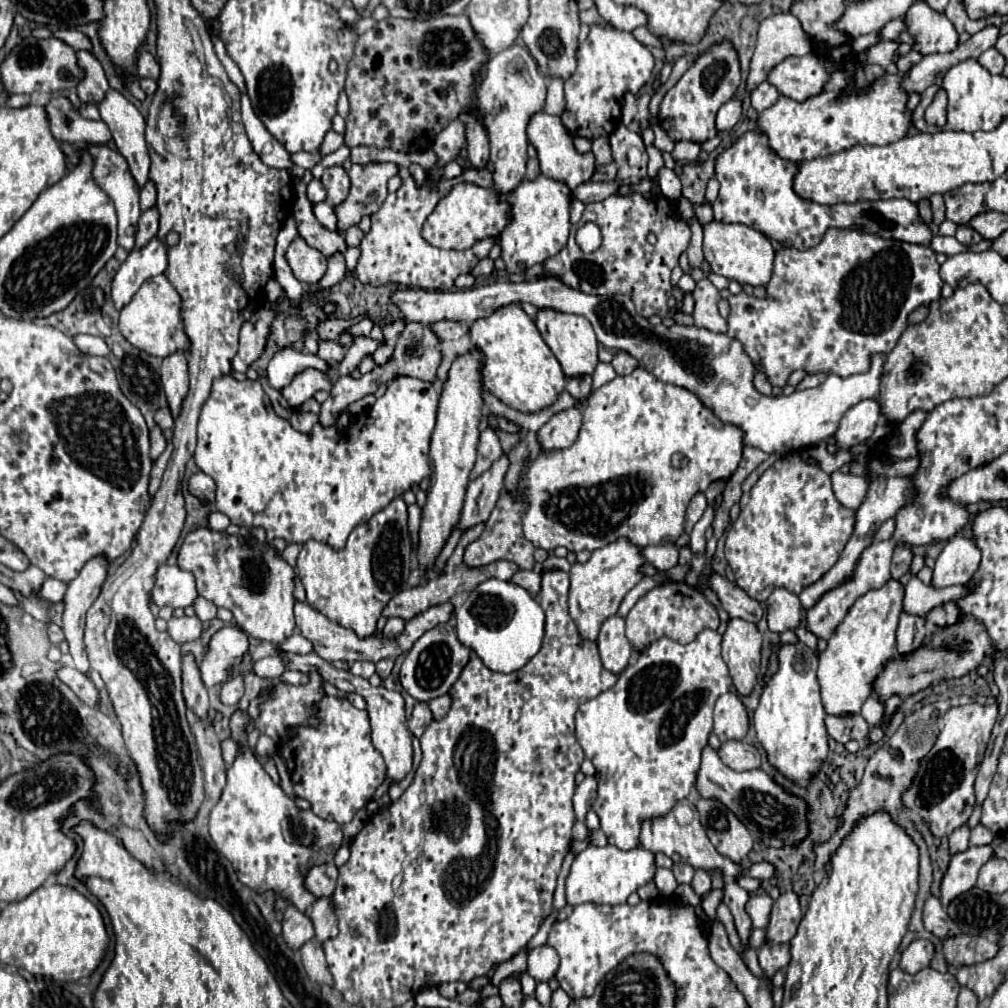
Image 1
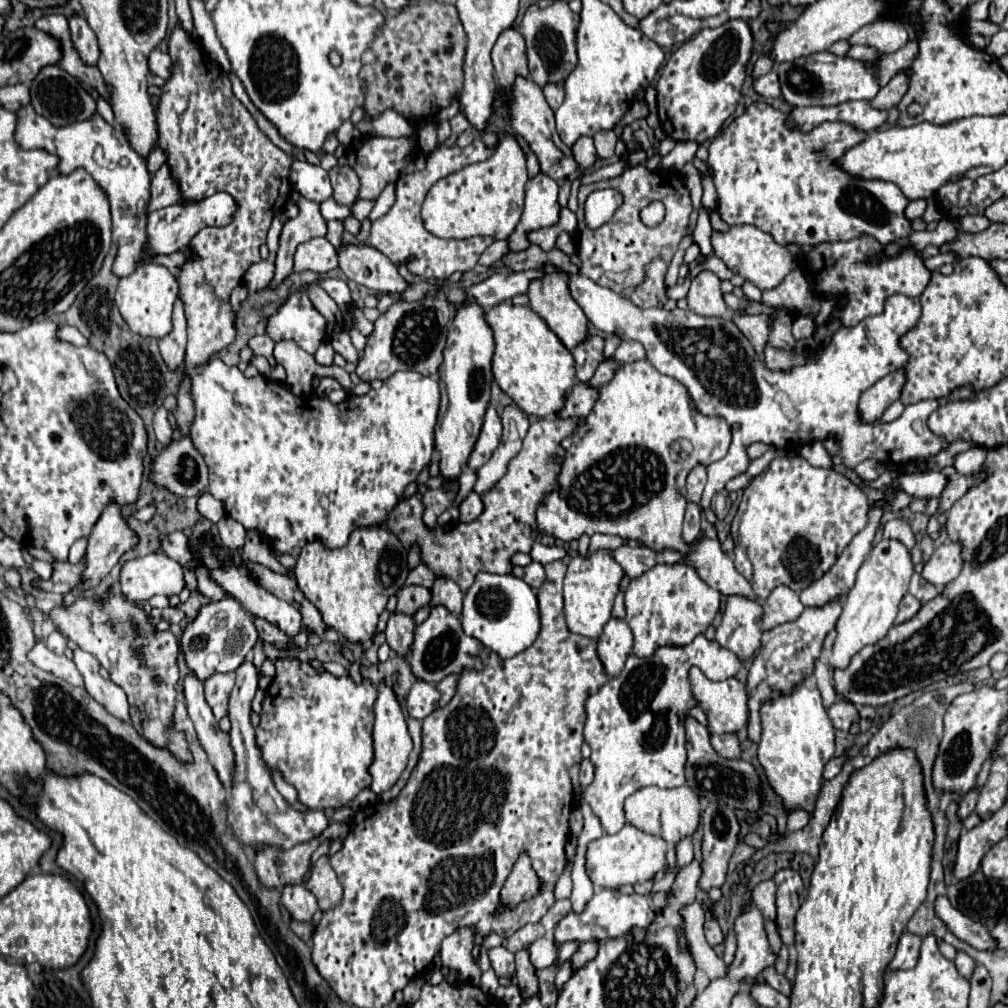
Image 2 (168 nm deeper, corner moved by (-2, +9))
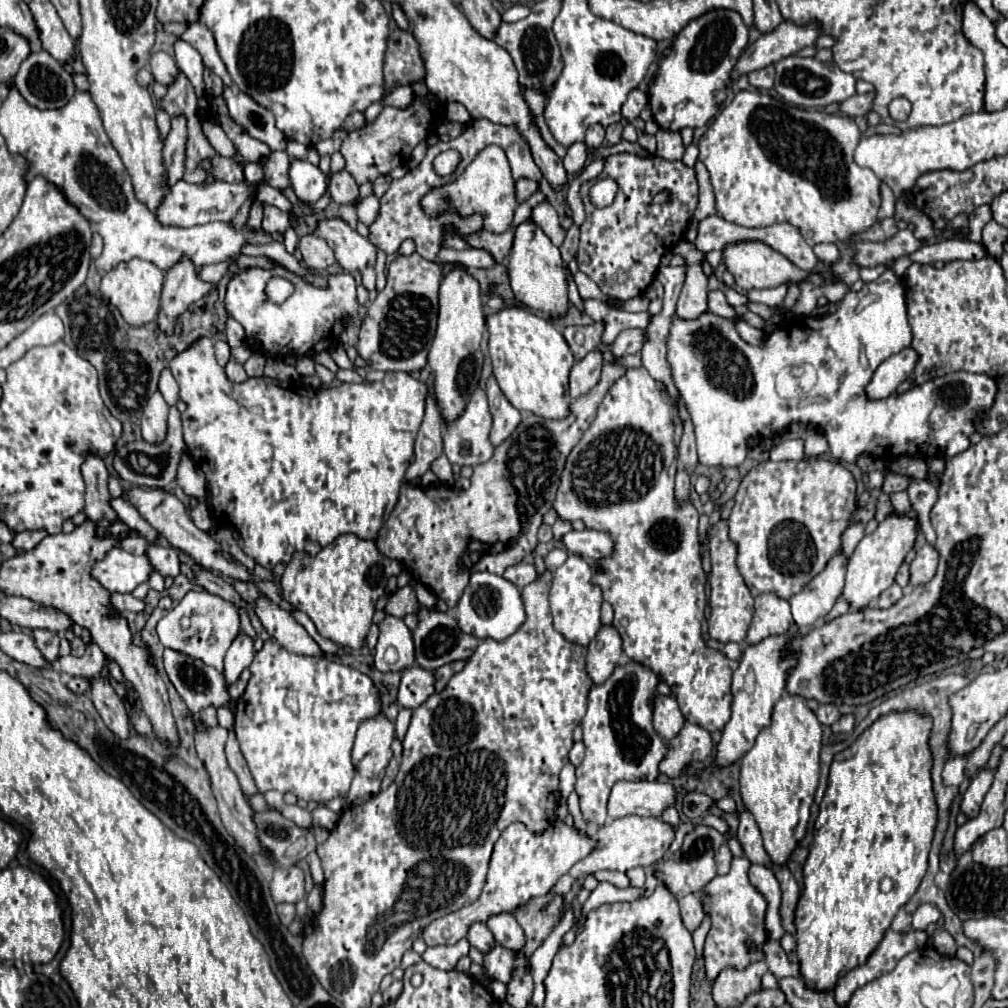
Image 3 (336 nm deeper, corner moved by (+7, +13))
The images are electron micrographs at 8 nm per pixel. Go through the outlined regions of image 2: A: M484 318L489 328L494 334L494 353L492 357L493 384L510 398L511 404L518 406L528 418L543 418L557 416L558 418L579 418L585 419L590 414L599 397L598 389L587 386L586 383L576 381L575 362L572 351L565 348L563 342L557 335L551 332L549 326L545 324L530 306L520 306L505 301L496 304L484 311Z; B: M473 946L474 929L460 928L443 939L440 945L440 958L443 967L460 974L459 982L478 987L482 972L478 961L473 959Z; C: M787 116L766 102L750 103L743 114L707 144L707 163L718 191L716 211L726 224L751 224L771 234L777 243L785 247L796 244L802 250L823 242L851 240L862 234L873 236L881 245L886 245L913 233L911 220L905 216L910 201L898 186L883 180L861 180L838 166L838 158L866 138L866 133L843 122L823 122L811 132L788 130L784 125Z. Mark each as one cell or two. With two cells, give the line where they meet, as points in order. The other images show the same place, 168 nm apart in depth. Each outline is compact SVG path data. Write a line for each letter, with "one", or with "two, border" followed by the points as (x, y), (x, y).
A: two, border (576, 381), (567, 394), (557, 415)
B: one
C: one

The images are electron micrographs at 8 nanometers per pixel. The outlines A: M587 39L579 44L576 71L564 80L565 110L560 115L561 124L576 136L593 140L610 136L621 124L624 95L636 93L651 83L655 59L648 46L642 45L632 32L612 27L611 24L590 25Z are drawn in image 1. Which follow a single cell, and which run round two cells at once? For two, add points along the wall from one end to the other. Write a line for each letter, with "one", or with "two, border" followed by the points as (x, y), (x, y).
A: one

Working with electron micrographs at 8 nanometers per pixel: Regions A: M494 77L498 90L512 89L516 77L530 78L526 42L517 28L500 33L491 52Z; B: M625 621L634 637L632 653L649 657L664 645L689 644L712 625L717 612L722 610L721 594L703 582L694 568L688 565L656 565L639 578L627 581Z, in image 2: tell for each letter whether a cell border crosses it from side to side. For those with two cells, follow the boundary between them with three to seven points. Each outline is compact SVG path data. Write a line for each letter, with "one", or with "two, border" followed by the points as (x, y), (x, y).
A: one
B: one

